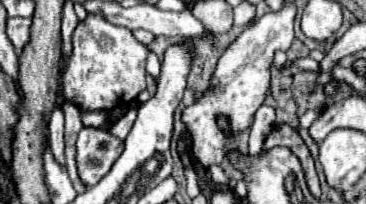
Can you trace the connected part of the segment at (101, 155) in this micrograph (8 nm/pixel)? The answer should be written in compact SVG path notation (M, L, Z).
M84 128L76 142L76 168L84 186L94 186L122 152L122 140L102 128Z

